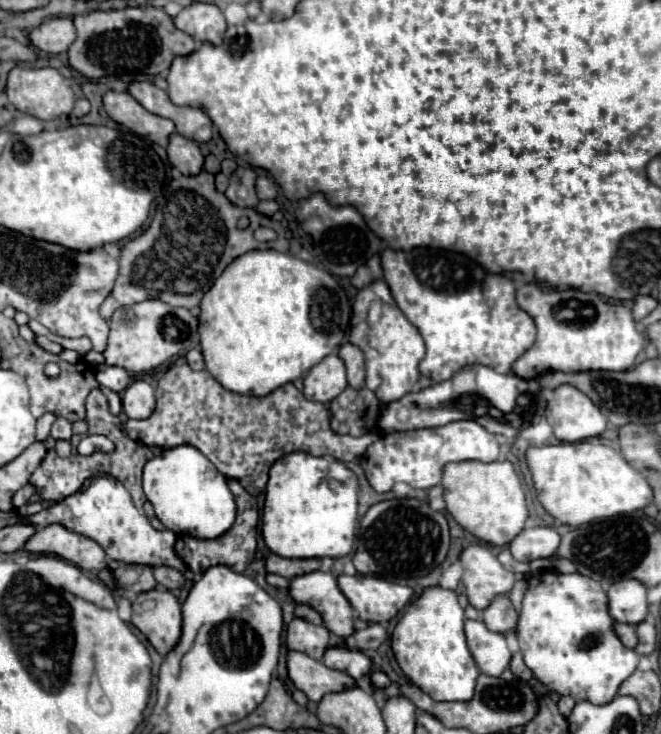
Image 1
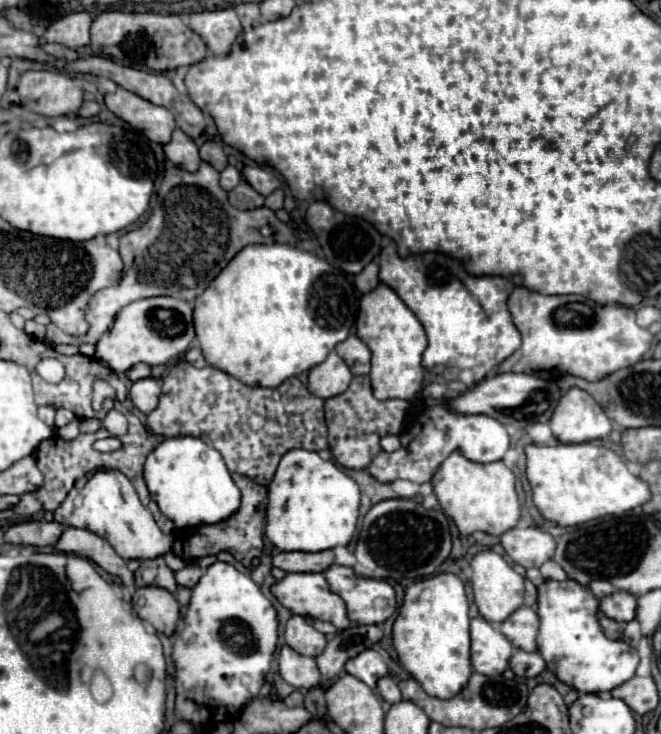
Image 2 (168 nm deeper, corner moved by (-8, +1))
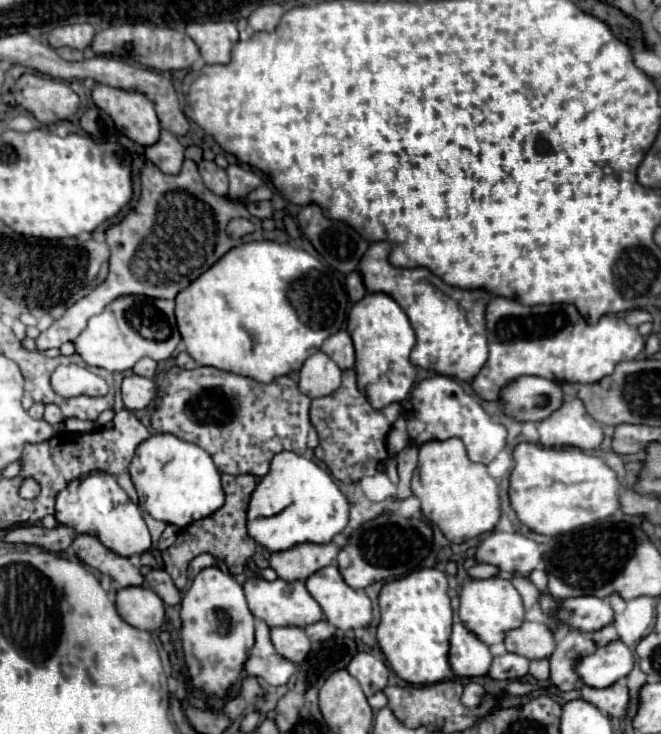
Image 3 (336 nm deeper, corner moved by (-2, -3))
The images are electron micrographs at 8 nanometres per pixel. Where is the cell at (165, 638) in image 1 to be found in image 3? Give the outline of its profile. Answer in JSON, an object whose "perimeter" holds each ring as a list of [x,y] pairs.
{"perimeter":[[[129,586],[117,592],[117,612],[121,618],[147,632],[155,632],[165,622],[165,604],[163,600],[149,588]]]}

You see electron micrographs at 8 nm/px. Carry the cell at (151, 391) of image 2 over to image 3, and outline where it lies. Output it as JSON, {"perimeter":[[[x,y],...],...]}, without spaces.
{"perimeter":[[[127,376],[123,380],[123,386],[121,386],[121,396],[123,396],[123,404],[127,410],[135,412],[135,410],[143,410],[149,406],[149,402],[153,400],[155,396],[155,384],[153,380],[149,378],[143,378],[143,376]]]}

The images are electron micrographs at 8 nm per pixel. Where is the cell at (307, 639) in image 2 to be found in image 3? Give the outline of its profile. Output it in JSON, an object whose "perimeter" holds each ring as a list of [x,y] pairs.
{"perimeter":[[[297,626],[271,628],[271,640],[275,644],[275,650],[279,650],[283,658],[295,664],[301,664],[311,650],[311,642],[307,634],[303,632],[303,628],[297,628]]]}

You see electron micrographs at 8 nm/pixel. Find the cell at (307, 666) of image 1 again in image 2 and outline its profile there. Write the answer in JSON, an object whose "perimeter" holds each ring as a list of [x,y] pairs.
{"perimeter":[[[283,646],[279,650],[279,674],[287,684],[295,688],[311,688],[319,684],[319,670],[315,666],[315,660],[297,654],[289,646]]]}

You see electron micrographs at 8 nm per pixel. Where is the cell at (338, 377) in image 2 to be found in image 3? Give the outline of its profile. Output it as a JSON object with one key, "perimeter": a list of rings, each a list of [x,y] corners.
{"perimeter":[[[319,352],[307,358],[299,372],[299,390],[309,398],[321,398],[333,394],[341,386],[341,368]]]}

